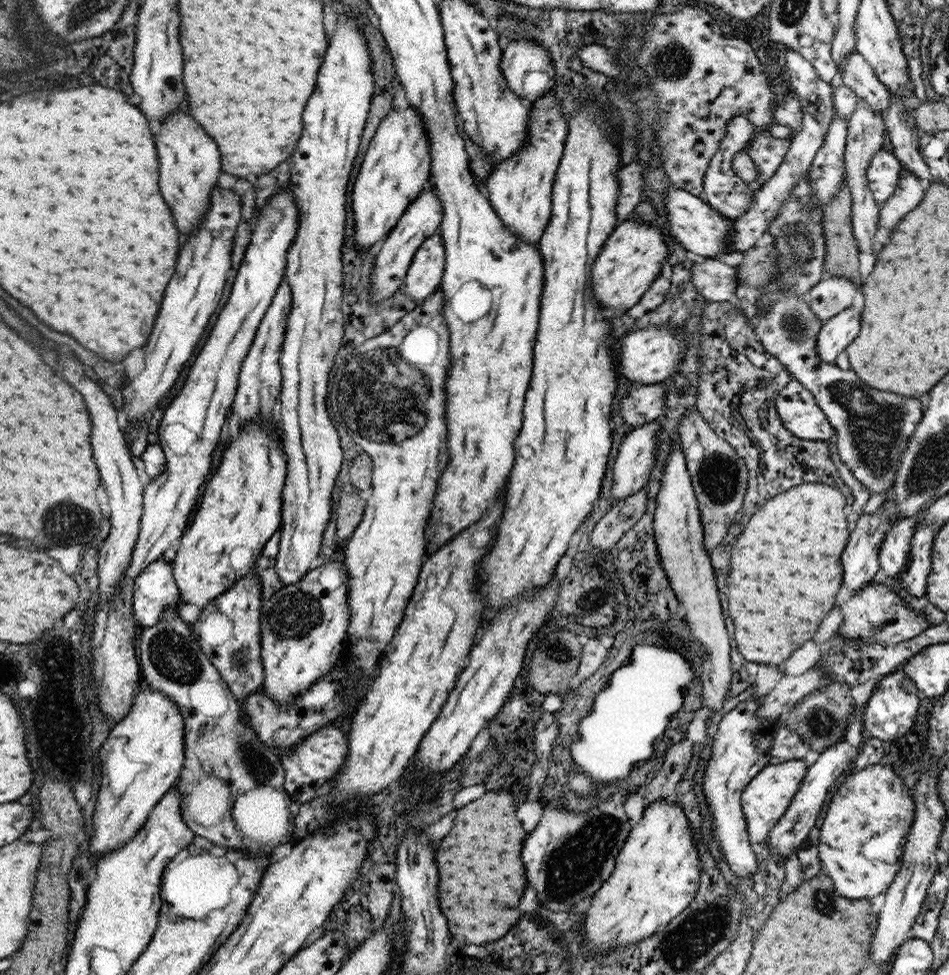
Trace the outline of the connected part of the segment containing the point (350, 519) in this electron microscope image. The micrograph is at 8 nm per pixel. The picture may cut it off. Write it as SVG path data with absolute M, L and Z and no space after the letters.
M346 484L342 490L342 496L340 496L336 510L336 514L338 514L336 534L342 540L350 539L352 533L361 523L367 502L359 494L360 490L353 484L352 486Z

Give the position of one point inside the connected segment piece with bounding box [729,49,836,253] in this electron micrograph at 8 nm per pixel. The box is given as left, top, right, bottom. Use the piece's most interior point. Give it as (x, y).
(816, 97)

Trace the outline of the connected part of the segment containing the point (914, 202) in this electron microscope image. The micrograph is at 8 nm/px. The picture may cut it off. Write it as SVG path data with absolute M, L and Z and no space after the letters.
M903 166L894 194L879 209L877 225L892 231L906 214L922 202L925 192L920 179Z

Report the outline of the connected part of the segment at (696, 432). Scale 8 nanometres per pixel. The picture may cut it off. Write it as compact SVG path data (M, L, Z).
M687 410L683 414L683 419L681 420L681 426L678 427L678 438L681 446L681 451L683 452L683 455L685 456L685 461L687 464L687 469L691 478L691 483L697 498L698 508L699 508L699 515L701 516L701 523L702 523L702 530L704 533L704 544L705 549L707 550L709 554L709 550L712 550L716 544L720 544L722 540L724 540L724 536L728 534L728 526L732 524L732 518L734 518L734 514L742 508L742 500L744 500L744 494L746 494L746 484L748 484L748 470L746 470L747 466L744 462L743 458L738 458L736 456L736 452L734 452L734 448L730 446L730 444L726 444L726 440L723 440L722 438L719 438L713 431L712 428L710 428L710 425L703 419L703 416L697 411L697 410Z

